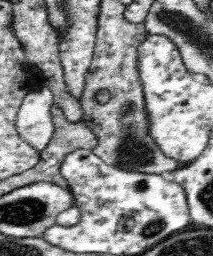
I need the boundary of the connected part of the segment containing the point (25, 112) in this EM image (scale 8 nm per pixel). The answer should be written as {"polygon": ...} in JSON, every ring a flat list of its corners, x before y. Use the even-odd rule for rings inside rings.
{"polygon":[[40,87,22,100,17,112,17,126,23,140,37,151,44,150,54,136,54,123,50,113,53,103,52,92]]}

